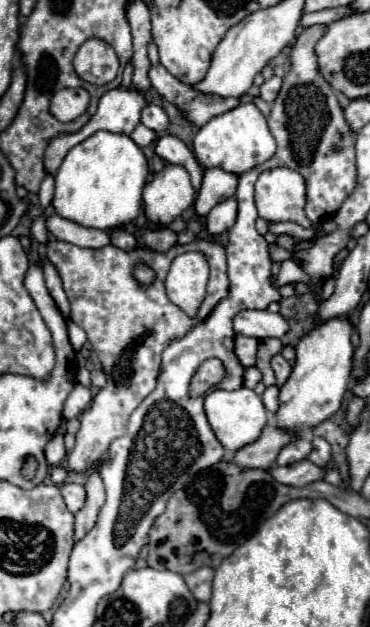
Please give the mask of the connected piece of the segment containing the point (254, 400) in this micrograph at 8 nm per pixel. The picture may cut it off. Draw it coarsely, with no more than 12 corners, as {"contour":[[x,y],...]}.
{"contour":[[248,387],[206,395],[210,427],[232,453],[268,421]]}

